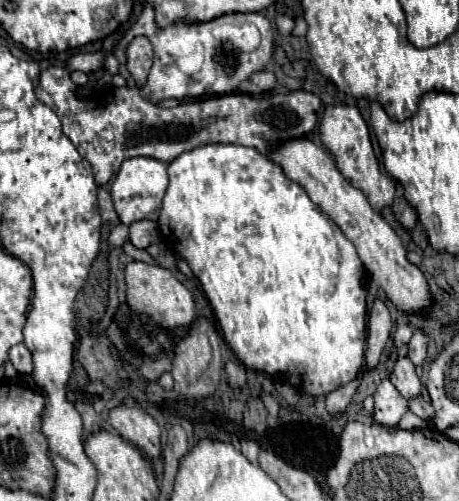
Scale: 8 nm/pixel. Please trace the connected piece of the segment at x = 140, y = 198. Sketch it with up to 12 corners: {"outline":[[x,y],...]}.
{"outline":[[128,158],[112,200],[122,224],[156,218],[168,186],[166,164]]}

